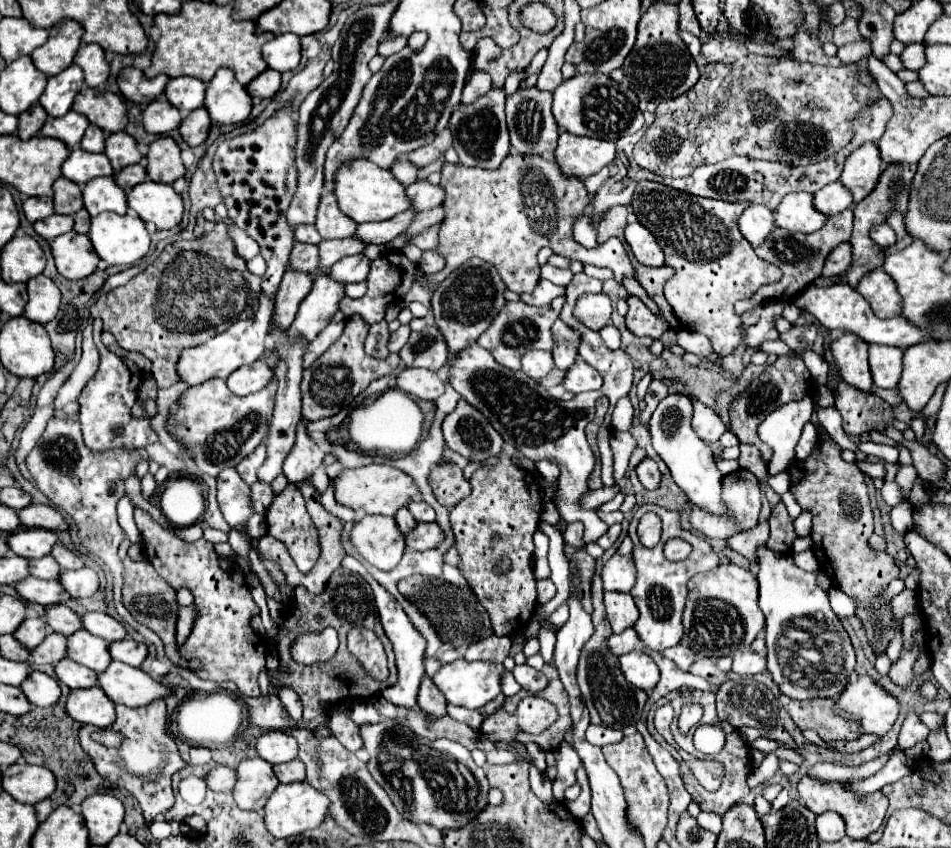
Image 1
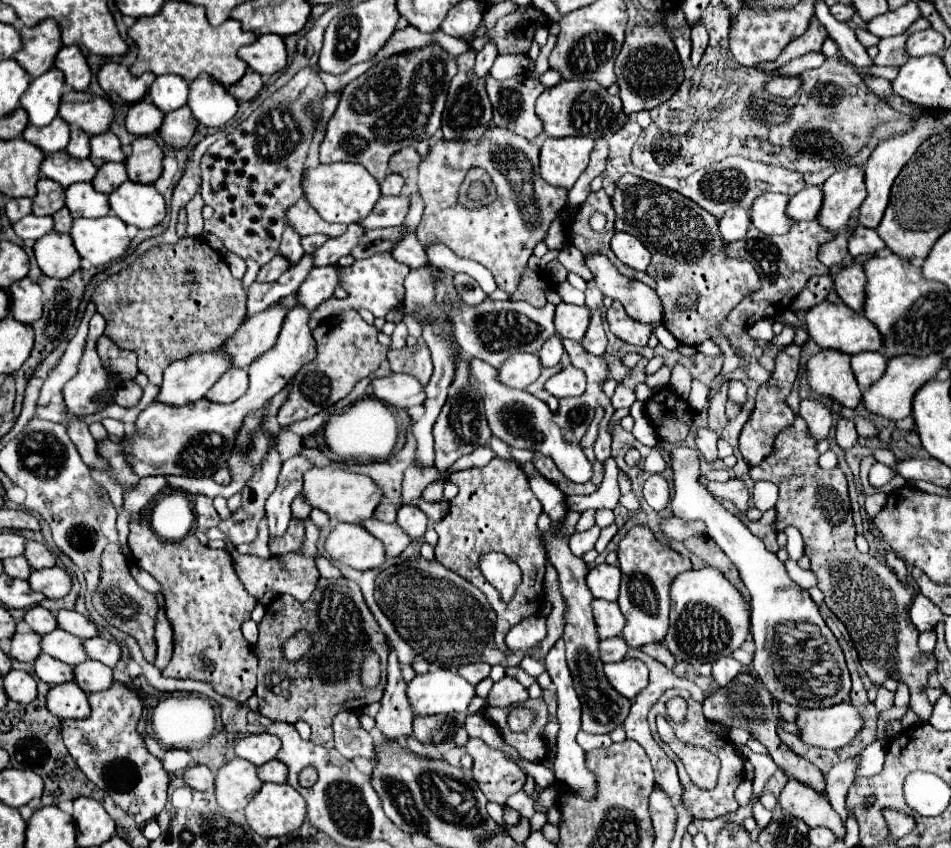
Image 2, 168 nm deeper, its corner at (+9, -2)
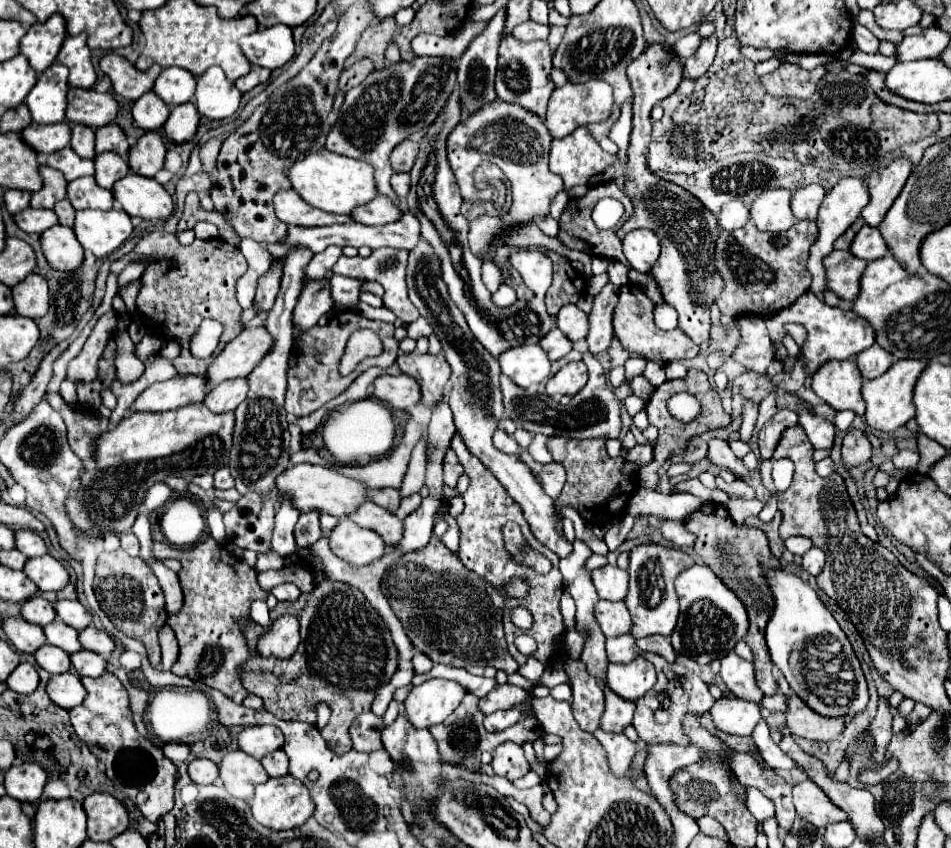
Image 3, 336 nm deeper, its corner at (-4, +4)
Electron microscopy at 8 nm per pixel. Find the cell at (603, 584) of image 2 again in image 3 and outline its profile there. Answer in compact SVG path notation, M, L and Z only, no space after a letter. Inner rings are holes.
M606 564L604 568L592 570L592 582L596 586L596 592L602 600L620 602L626 598L628 592L628 572L620 570L618 566Z

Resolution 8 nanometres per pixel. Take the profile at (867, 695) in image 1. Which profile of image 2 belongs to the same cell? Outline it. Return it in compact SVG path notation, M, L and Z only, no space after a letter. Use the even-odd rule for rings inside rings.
M851 702L835 704L831 708L801 710L797 716L801 740L819 748L843 748L863 728L863 716Z

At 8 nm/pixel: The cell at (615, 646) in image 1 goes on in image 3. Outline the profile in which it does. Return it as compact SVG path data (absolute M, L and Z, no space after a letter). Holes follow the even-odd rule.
M632 634L616 636L616 638L606 638L606 654L608 662L614 664L628 664L636 656L636 640Z

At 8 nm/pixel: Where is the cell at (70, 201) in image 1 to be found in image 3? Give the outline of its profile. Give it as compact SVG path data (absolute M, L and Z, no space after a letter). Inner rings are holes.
M50 166L38 168L44 186L38 192L32 192L30 206L32 208L54 208L54 204L62 198L66 198L66 180L58 170L52 170Z

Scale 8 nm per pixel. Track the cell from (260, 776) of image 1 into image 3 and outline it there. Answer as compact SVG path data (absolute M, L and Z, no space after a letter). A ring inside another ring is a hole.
M242 750L228 752L218 768L220 768L220 778L224 782L224 788L236 798L252 796L256 784L268 780L268 774L262 768L260 760L248 756Z

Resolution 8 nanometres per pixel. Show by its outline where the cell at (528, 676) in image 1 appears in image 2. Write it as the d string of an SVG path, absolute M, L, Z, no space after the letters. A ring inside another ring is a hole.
M505 676L499 682L495 682L495 686L491 688L487 696L487 704L489 706L517 706L525 702L527 698L529 698L527 688L519 680Z

